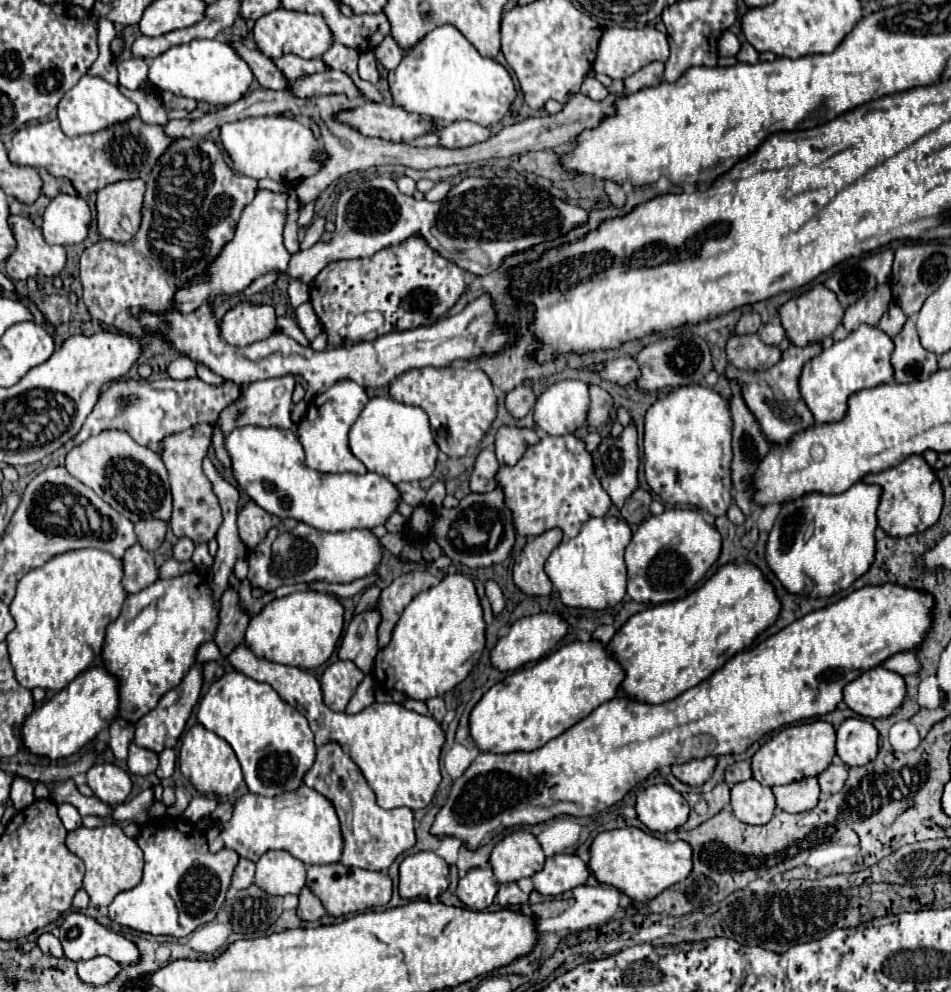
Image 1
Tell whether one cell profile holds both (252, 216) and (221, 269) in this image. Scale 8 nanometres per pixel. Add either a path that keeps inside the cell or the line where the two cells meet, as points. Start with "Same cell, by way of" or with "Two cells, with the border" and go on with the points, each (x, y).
Same cell, by way of (242, 243)

